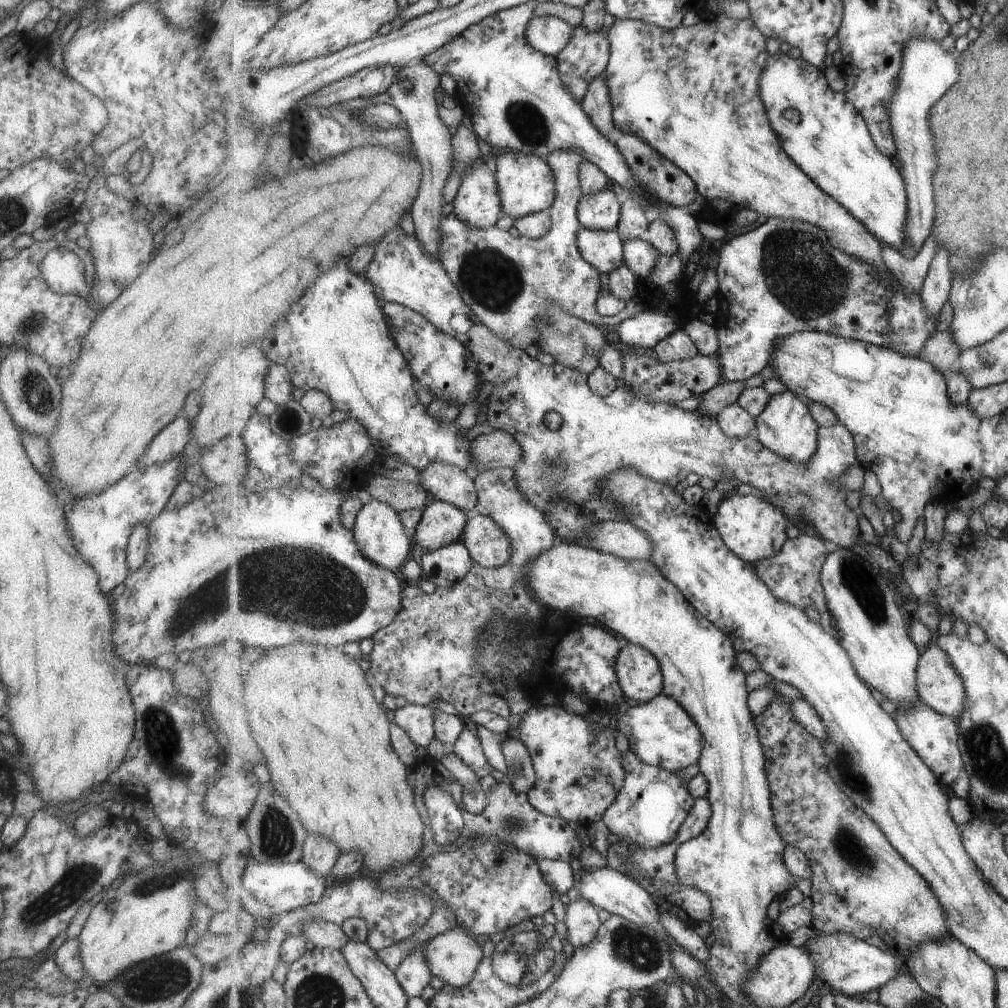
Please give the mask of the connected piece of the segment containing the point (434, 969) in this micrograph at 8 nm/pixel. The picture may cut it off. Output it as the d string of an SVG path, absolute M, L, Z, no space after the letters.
M457 926L431 940L425 946L424 954L433 976L442 980L445 986L462 988L473 981L484 958L484 948Z

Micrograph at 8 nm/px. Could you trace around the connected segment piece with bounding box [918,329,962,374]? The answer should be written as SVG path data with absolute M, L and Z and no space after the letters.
M947 329L944 332L933 332L923 350L919 352L918 358L931 362L937 370L948 374L955 368L961 353L959 344Z

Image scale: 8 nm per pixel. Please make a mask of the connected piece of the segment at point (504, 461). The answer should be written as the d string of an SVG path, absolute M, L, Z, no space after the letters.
M494 429L476 438L473 448L476 456L474 472L486 472L504 467L516 469L524 454L521 442L509 430Z

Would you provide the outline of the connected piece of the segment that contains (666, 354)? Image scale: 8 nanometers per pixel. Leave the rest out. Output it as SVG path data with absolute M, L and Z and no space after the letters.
M683 328L665 338L654 349L663 363L681 362L700 354L697 342Z

